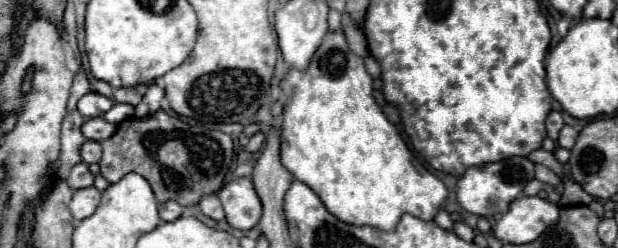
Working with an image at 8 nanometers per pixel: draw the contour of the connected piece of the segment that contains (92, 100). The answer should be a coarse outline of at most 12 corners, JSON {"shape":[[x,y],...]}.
{"shape":[[88,92],[78,102],[84,118],[98,118],[112,106],[112,100]]}

